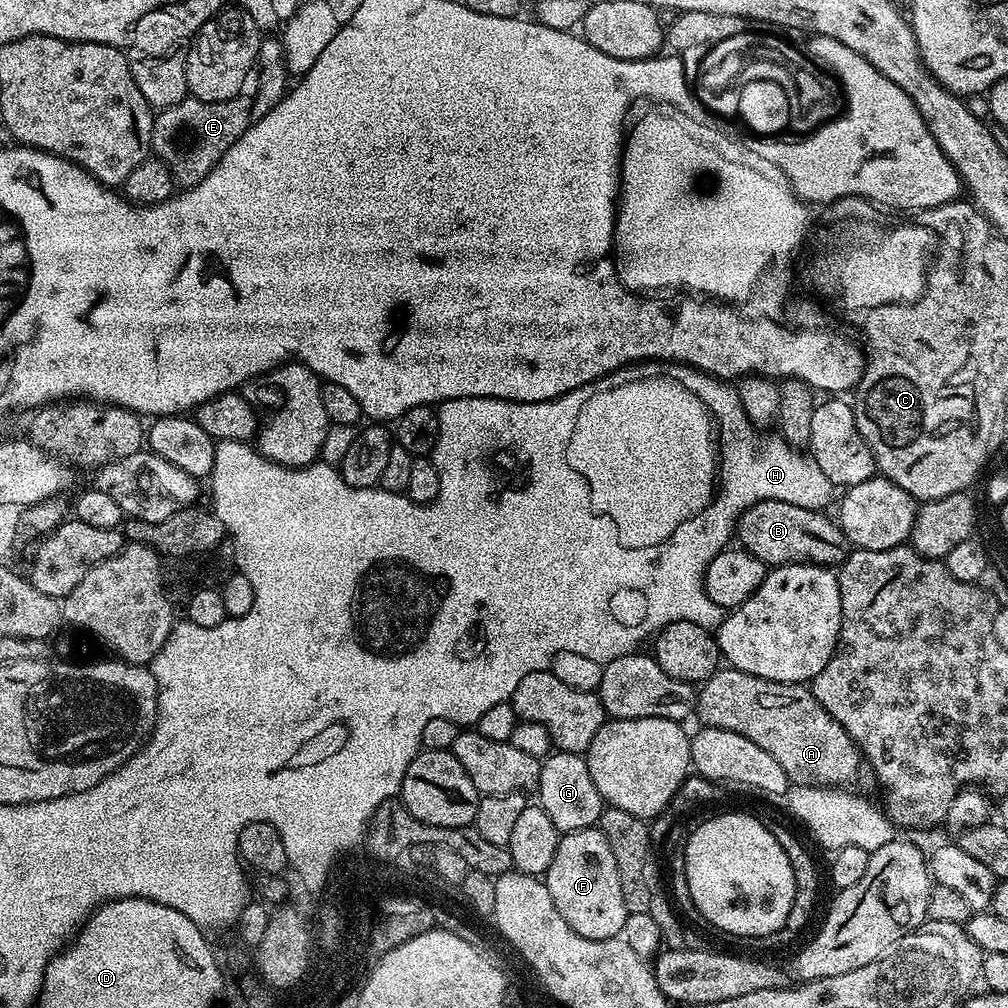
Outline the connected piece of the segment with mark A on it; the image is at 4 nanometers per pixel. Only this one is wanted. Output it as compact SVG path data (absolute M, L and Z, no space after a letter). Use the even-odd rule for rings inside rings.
M724 666L699 685L694 712L697 717L700 715L701 725L742 734L742 738L750 738L754 746L762 746L762 750L766 750L766 754L770 754L770 758L782 766L793 785L848 786L860 764L862 768L860 749L853 744L850 734L846 734L846 730L842 730L842 726L838 726L838 722L826 714L824 707L814 698L811 687L804 684L774 682Z

